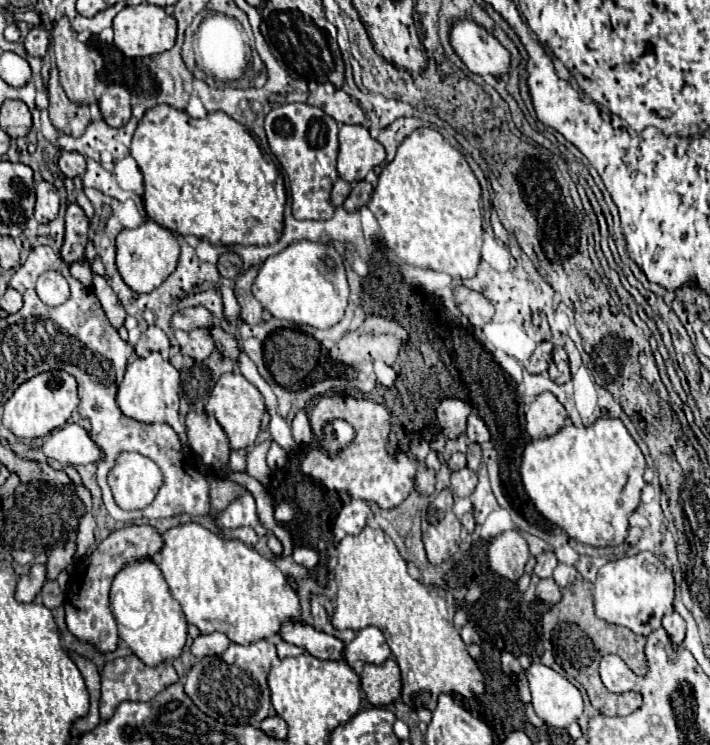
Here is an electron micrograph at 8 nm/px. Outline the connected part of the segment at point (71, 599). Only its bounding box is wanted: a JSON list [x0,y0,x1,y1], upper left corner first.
[66,526,162,652]

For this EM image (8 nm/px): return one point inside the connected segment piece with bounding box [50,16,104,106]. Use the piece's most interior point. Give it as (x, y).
(78, 65)

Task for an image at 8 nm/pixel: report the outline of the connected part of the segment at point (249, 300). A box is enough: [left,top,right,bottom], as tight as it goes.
[234,266,264,324]

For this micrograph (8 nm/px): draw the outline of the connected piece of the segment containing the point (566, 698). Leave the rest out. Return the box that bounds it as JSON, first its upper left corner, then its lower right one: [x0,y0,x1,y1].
[526,662,582,728]

